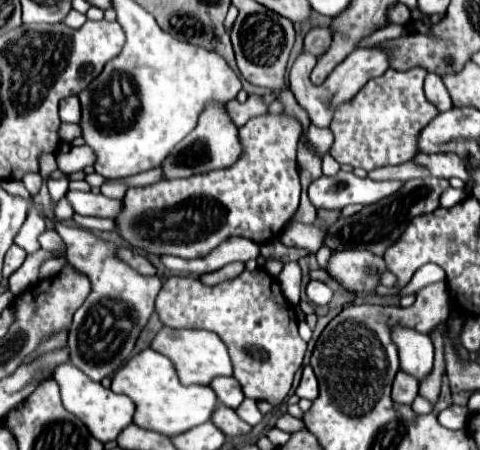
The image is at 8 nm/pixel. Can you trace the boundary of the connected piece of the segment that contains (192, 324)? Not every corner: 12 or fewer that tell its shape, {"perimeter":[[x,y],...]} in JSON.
{"perimeter":[[264,268],[170,276],[156,314],[228,346],[244,396],[278,406],[302,366],[292,304]]}

